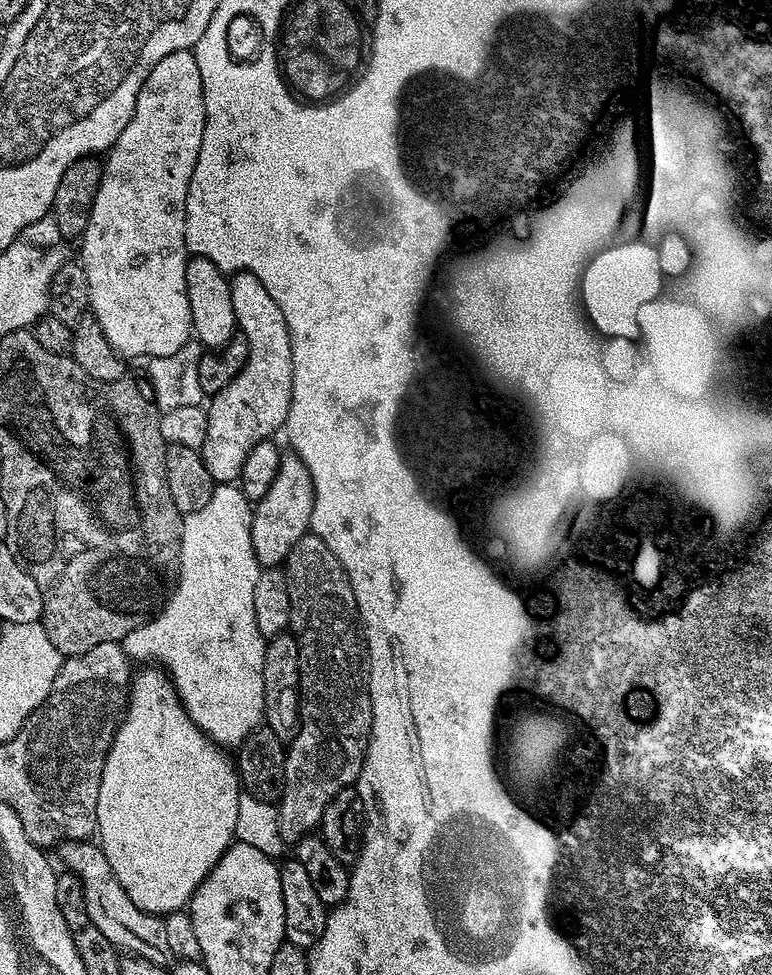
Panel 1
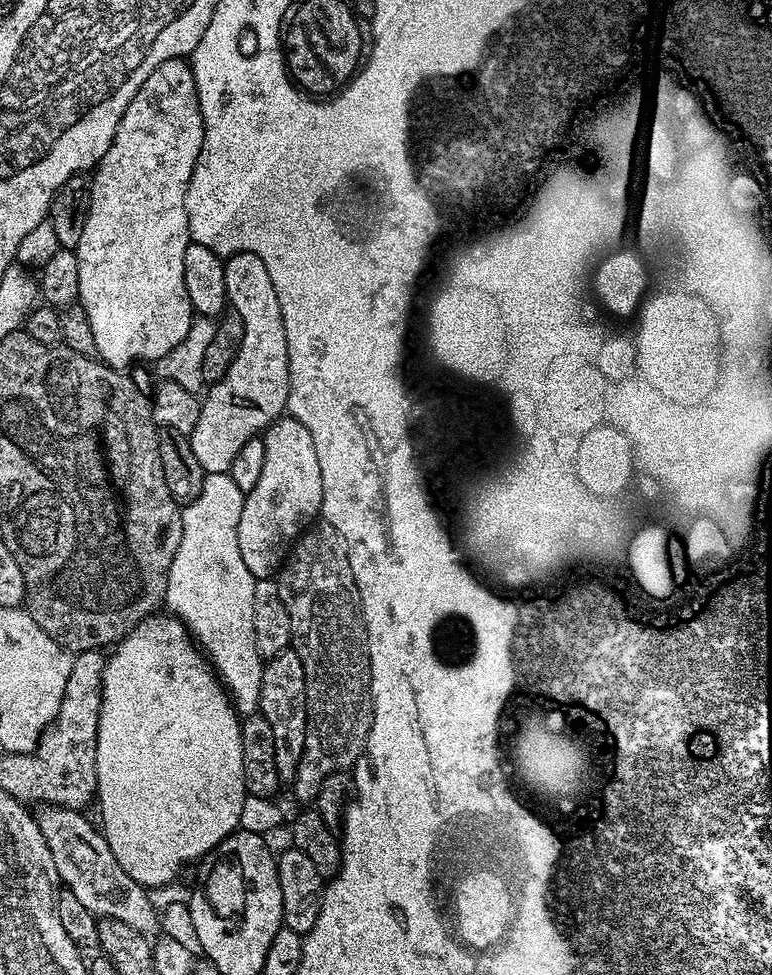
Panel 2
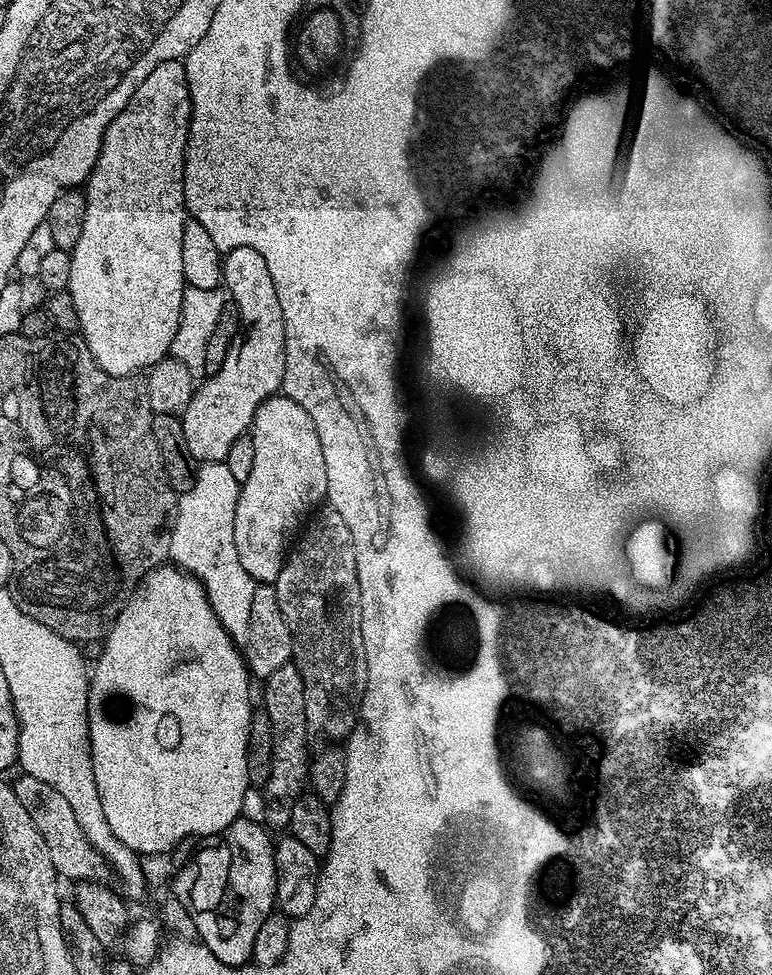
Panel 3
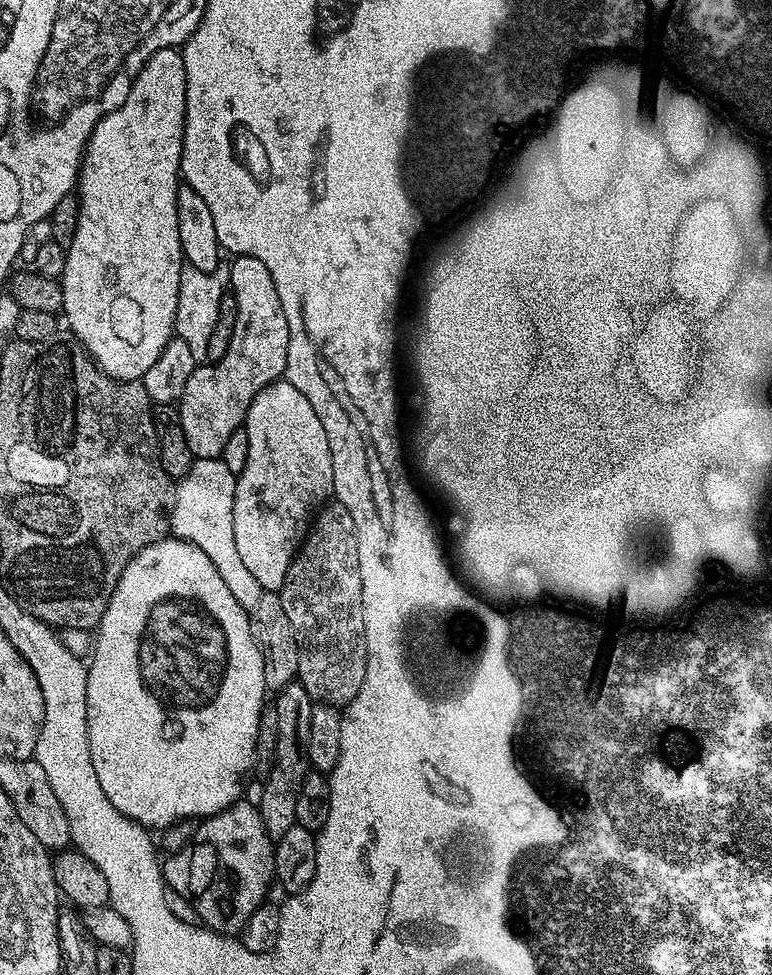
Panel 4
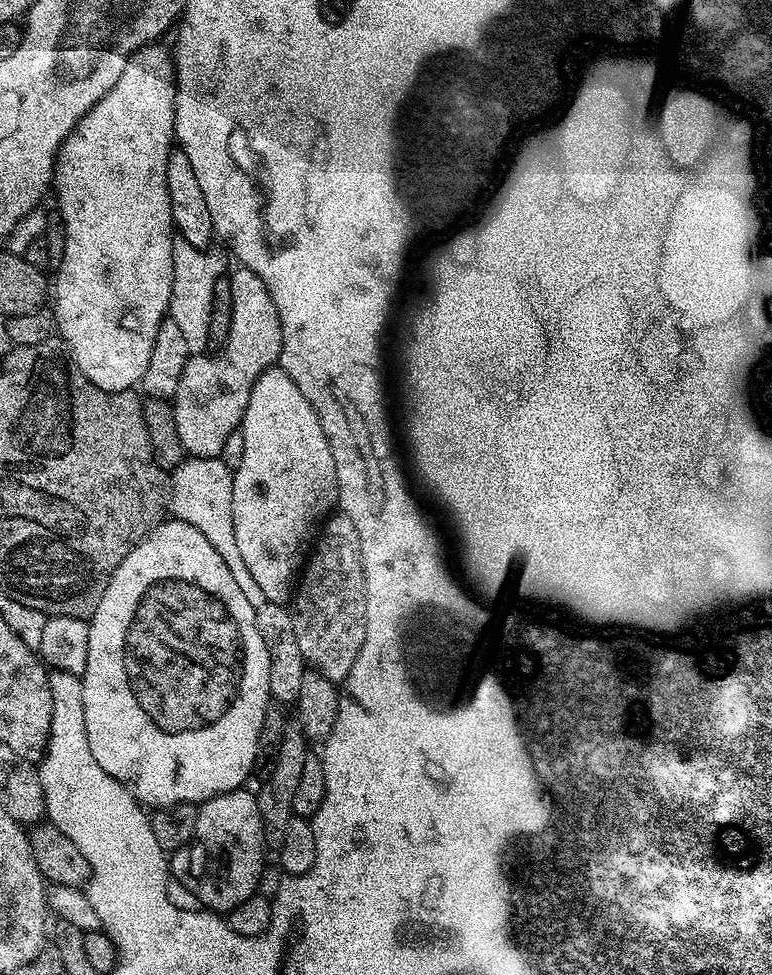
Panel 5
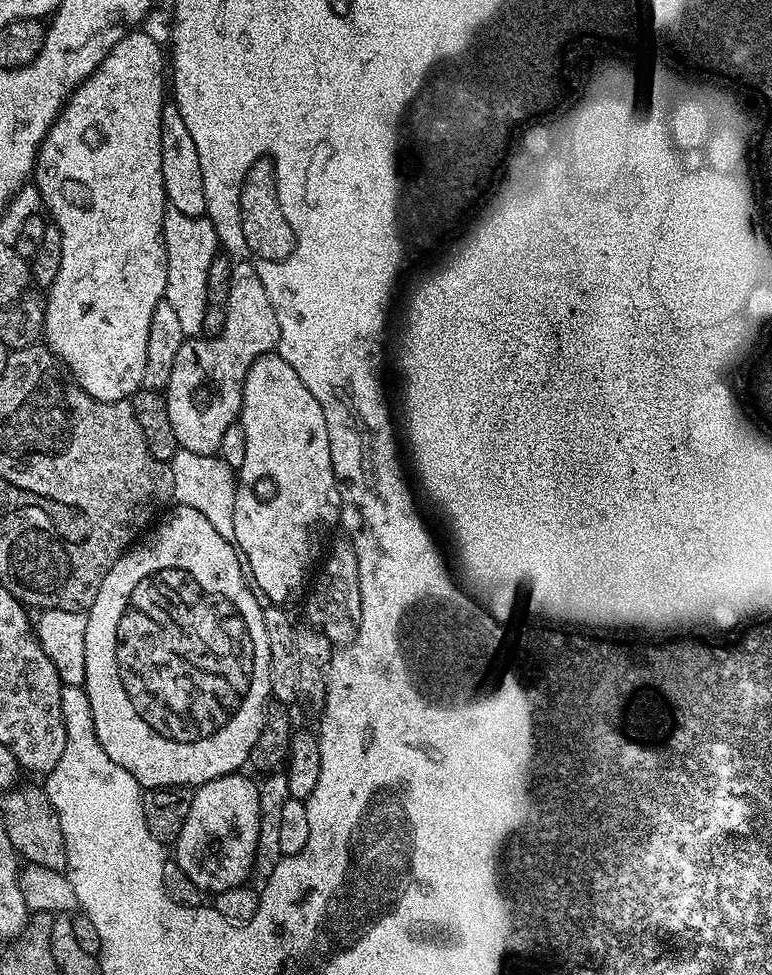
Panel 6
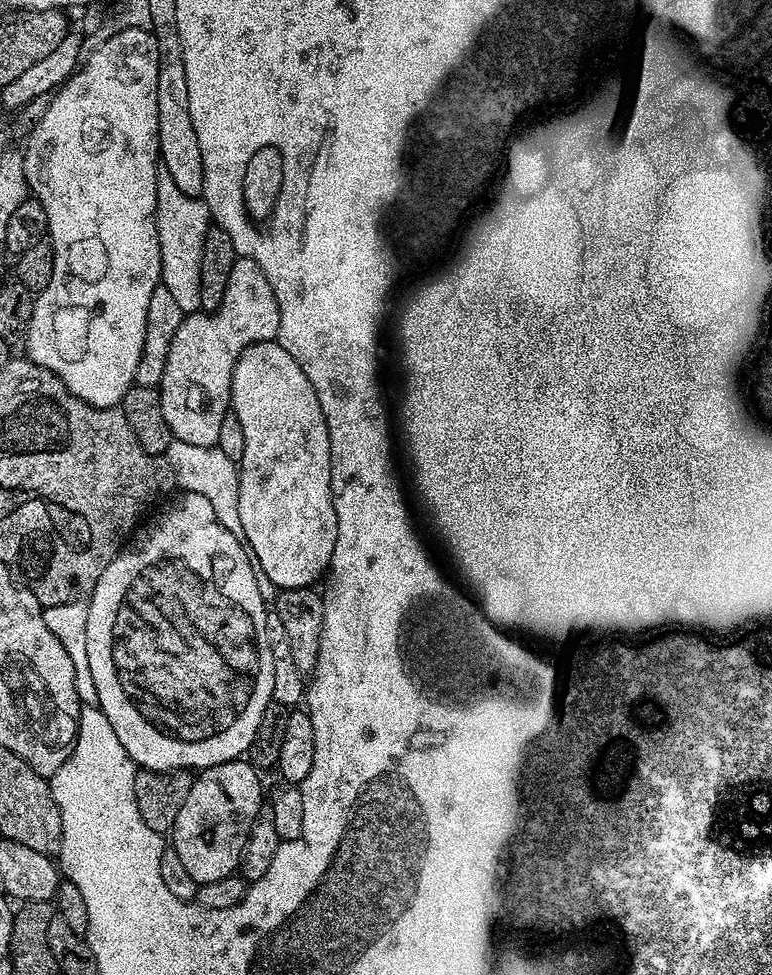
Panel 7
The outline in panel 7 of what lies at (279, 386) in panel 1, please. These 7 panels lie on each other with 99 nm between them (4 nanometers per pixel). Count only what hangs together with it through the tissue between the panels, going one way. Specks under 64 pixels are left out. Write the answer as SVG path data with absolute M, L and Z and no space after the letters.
M238 258L234 262L234 270L230 270L222 306L218 306L216 312L201 310L185 315L178 326L178 334L174 334L174 342L170 342L170 355L166 357L166 370L158 387L162 398L162 415L166 417L166 426L170 426L173 437L190 446L216 447L222 422L230 415L234 366L242 350L263 340L276 340L279 334L280 307L274 298L274 290L270 290L266 274L262 274L260 267L252 260Z

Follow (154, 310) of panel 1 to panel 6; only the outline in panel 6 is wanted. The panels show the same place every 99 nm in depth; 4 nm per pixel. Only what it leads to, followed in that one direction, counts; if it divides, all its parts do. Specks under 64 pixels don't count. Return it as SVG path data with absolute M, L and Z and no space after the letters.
M144 30L129 31L127 36L123 36L118 42L118 46L114 46L110 50L110 54L106 54L106 58L94 70L94 74L90 74L90 78L86 78L84 82L77 86L76 91L68 97L63 108L60 109L59 116L55 122L48 128L46 138L40 144L40 151L36 153L36 167L34 169L34 186L40 192L40 199L43 207L48 208L47 215L51 217L58 226L58 230L62 234L62 266L58 270L58 278L54 278L51 288L46 292L46 303L44 306L44 335L47 347L55 352L57 358L63 362L65 368L68 369L72 379L82 386L82 390L86 390L86 394L90 394L95 400L102 402L114 402L115 400L126 400L131 398L135 392L139 392L146 374L146 338L150 338L150 314L154 314L154 306L158 306L158 302L164 299L164 291L166 290L166 246L164 245L164 213L166 211L166 201L164 199L164 183L162 182L162 110L166 103L166 52L160 49L160 44L152 36L140 32Z

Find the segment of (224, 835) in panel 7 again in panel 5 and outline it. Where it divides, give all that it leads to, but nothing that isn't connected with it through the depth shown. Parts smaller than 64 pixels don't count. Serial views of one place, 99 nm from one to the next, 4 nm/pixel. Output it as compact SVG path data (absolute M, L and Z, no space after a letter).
M247 787L236 788L232 792L223 792L214 798L205 800L199 805L196 814L196 829L192 840L179 850L171 853L170 872L175 880L182 882L194 898L209 912L227 914L234 906L242 906L246 898L257 895L260 875L264 872L264 856L266 857L266 841L264 839L264 823L258 810L257 793L248 792Z

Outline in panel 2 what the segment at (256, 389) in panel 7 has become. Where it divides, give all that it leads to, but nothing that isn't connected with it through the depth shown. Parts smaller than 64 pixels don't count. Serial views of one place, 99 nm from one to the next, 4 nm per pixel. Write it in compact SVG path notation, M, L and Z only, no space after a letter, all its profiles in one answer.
M285 414L266 429L262 439L266 446L266 462L262 465L262 474L258 477L258 486L246 493L242 518L238 518L238 550L242 550L242 562L246 562L246 570L250 570L256 581L273 579L279 573L286 553L296 543L302 530L307 529L321 515L324 493L322 470L318 470L318 454L314 454L314 438L310 430L302 426L302 422Z

